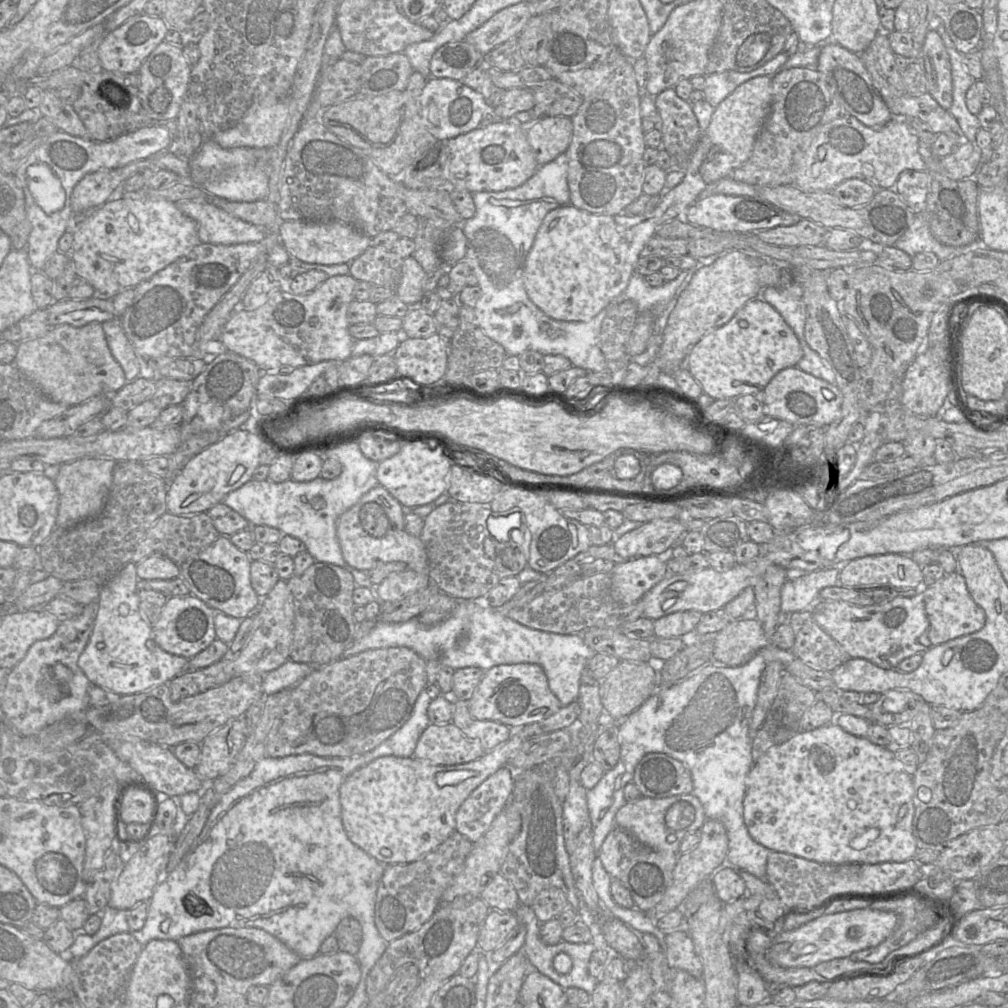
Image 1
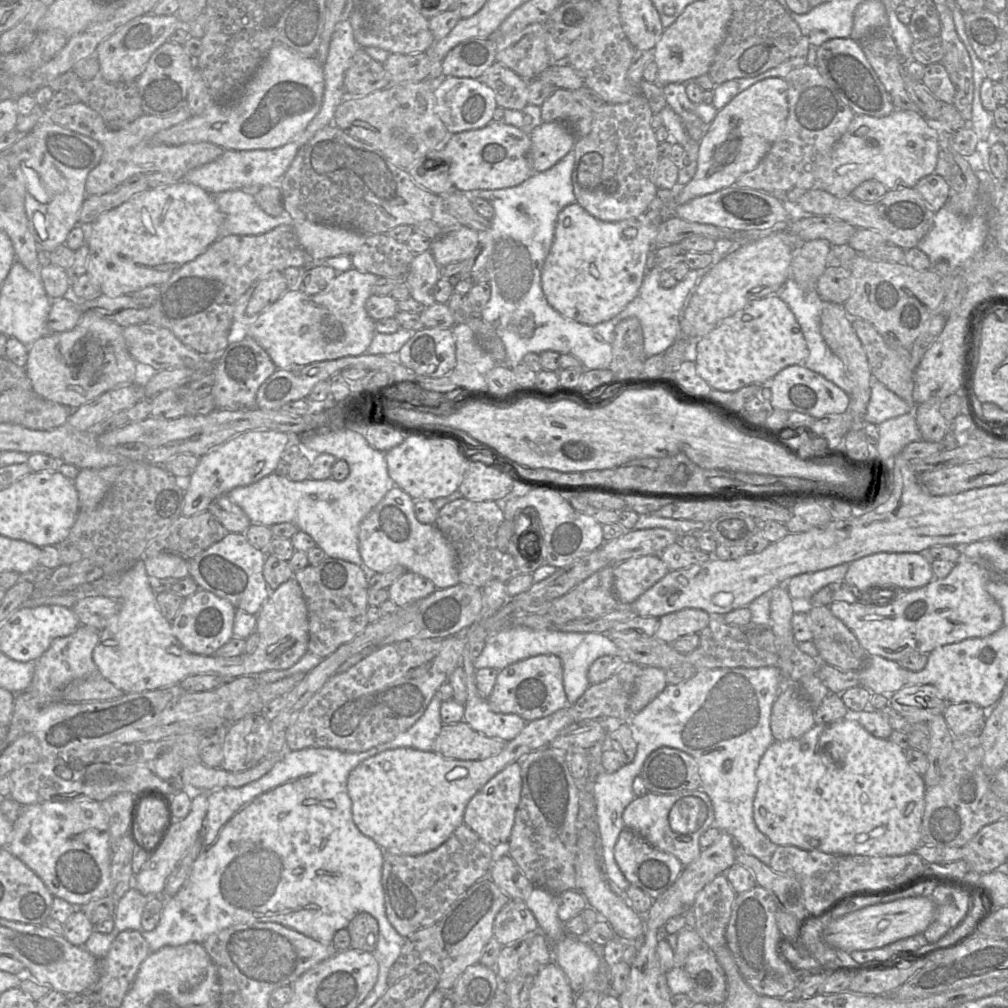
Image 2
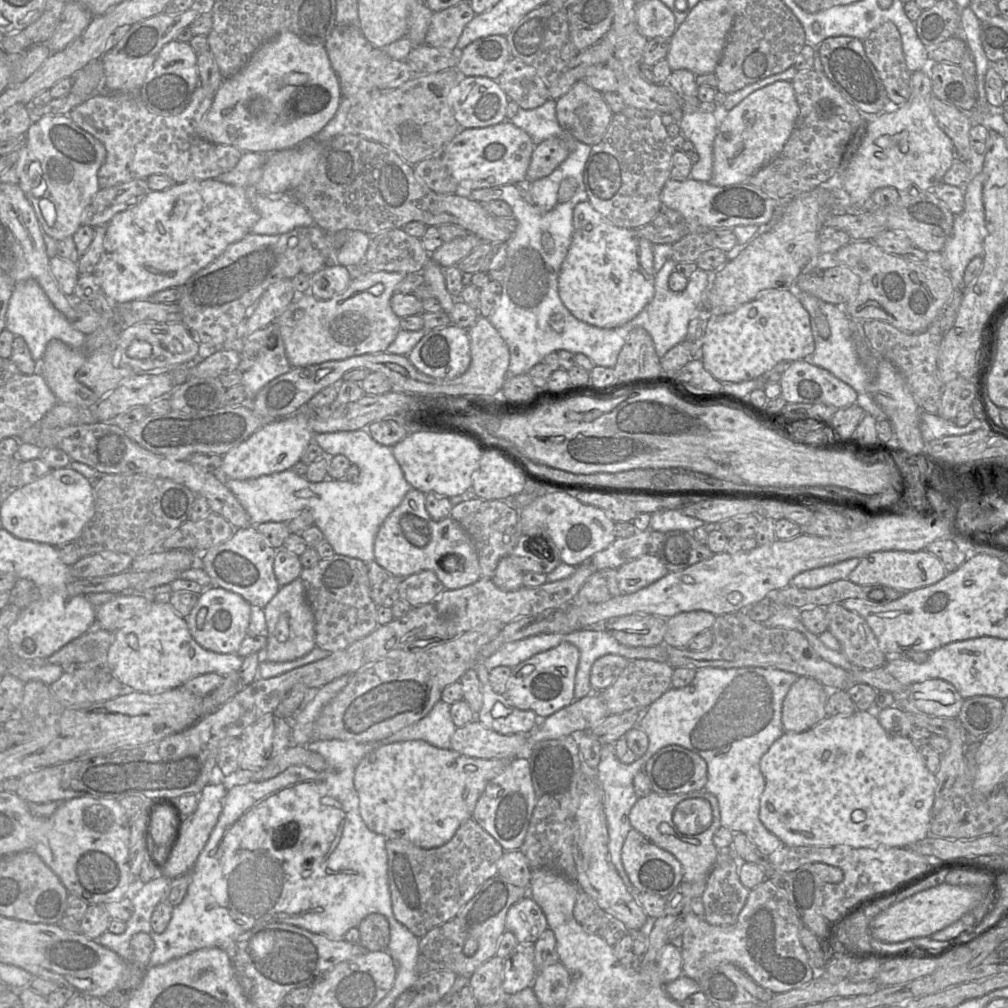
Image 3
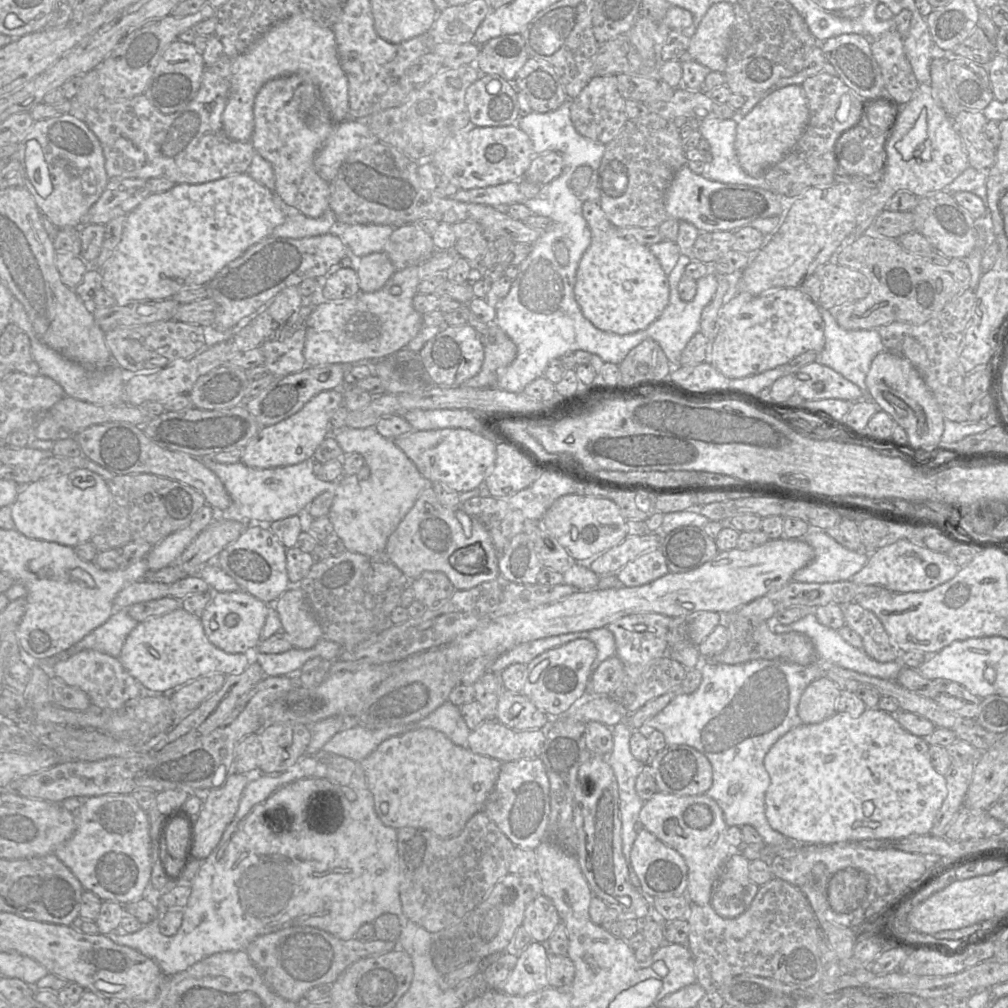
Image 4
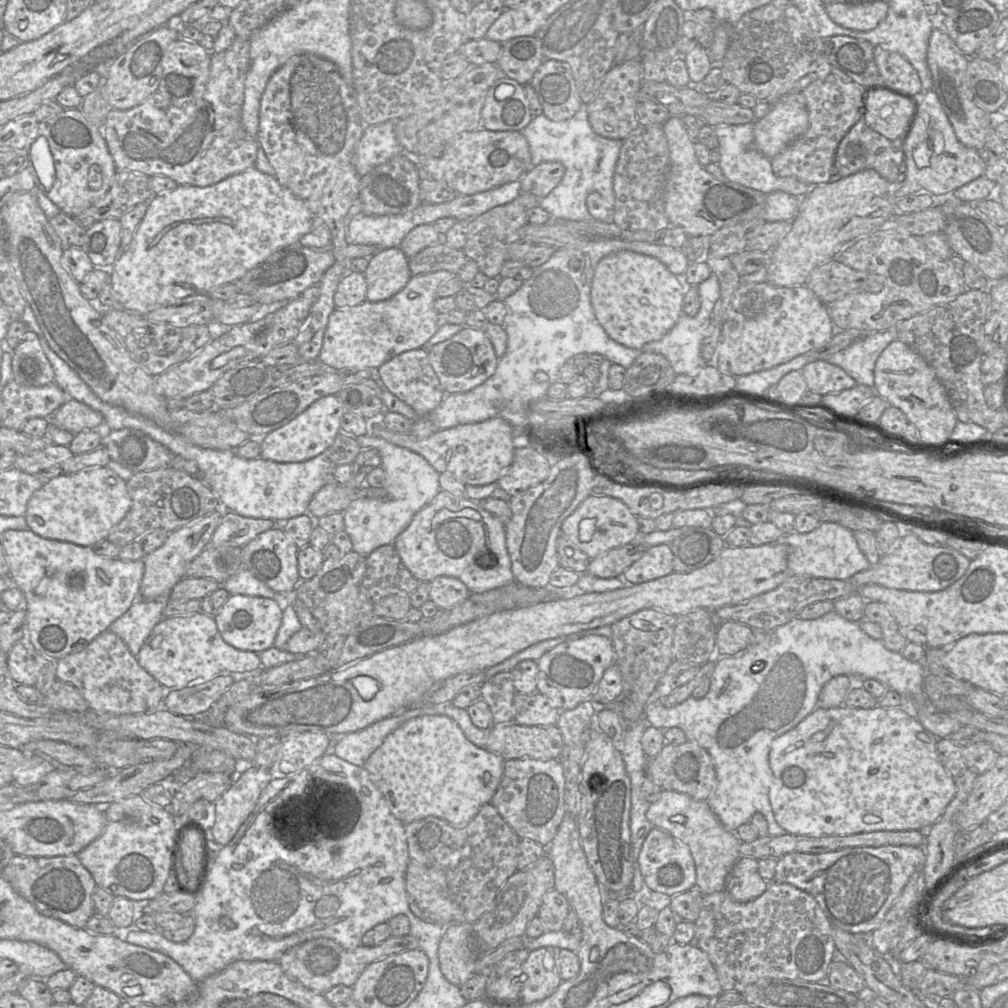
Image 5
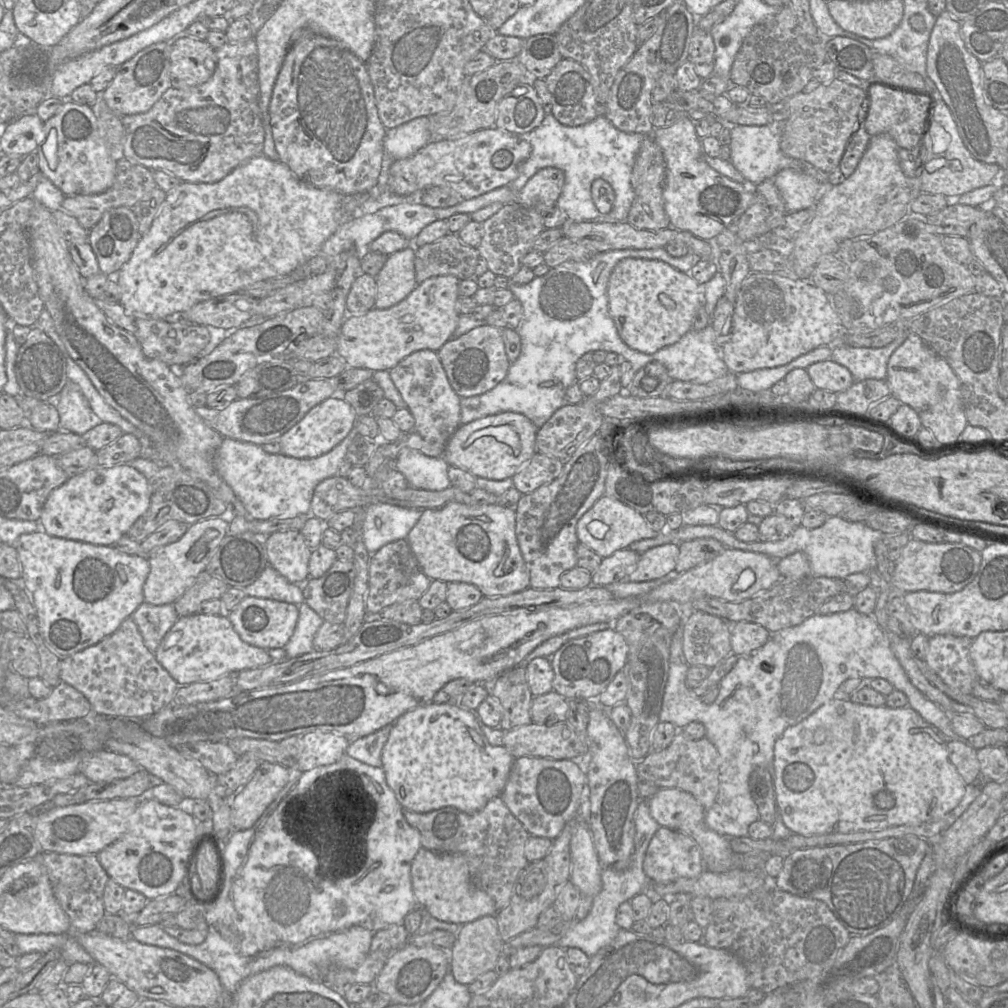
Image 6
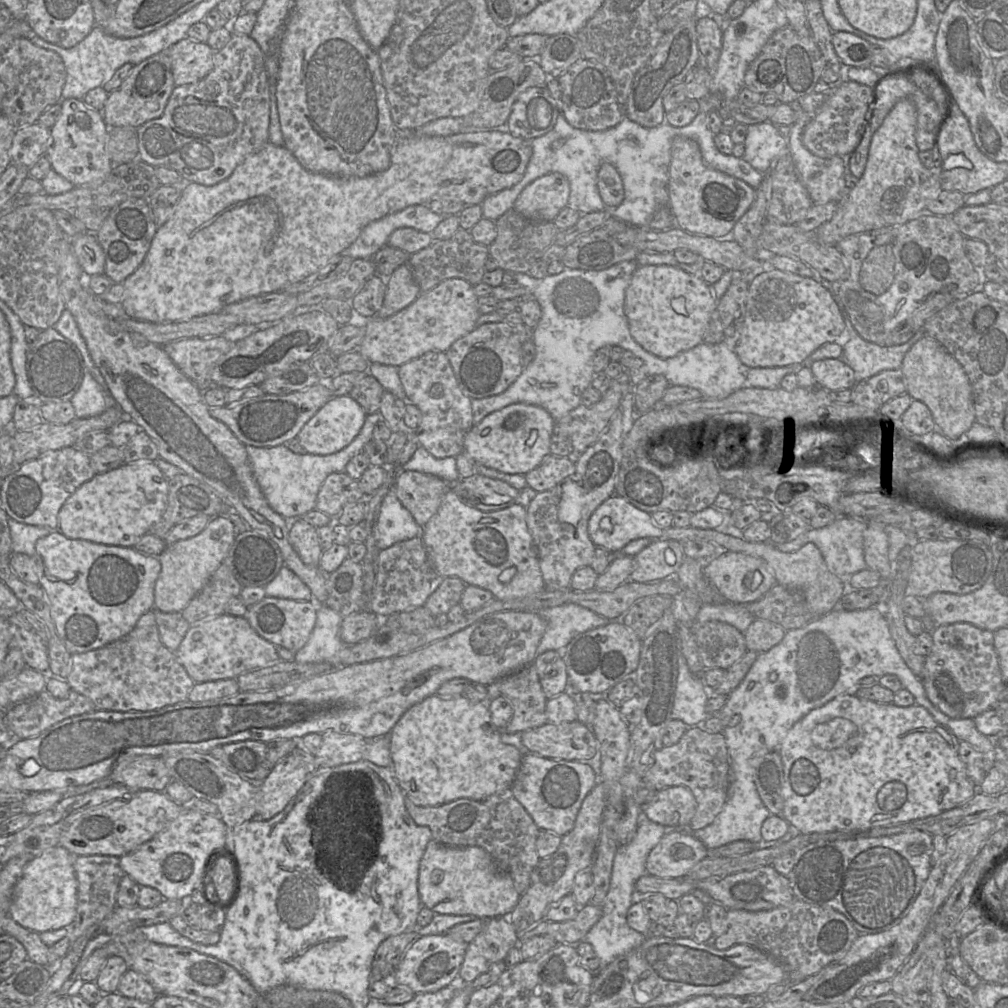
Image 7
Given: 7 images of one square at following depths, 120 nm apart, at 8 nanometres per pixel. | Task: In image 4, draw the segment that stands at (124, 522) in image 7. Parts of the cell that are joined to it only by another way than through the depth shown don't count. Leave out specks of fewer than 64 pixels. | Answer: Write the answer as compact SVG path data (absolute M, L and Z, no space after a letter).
M85 468L21 486L16 500L11 505L15 529L28 538L55 542L72 548L90 541L103 524L111 502L107 482Z

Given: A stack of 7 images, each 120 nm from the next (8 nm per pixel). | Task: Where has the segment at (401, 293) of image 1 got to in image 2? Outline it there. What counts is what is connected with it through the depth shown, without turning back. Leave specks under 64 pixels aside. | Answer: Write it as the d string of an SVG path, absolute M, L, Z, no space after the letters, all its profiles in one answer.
M430 251L414 256L405 278L410 296L424 307L435 304L433 288L440 278L440 266Z

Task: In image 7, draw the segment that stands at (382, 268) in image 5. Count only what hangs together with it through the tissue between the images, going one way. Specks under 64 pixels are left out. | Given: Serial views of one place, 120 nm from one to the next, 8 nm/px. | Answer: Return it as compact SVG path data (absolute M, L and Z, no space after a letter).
M409 263L400 265L386 278L384 301L377 317L387 318L394 315L413 303L419 294L420 289Z

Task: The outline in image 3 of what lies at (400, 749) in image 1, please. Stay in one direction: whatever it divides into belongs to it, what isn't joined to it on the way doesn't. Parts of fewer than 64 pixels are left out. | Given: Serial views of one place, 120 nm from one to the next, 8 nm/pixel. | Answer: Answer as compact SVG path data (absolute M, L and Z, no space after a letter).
M440 700L420 721L379 740L380 746L395 742L424 740L437 748L450 749L451 737L456 728L451 719L450 705Z

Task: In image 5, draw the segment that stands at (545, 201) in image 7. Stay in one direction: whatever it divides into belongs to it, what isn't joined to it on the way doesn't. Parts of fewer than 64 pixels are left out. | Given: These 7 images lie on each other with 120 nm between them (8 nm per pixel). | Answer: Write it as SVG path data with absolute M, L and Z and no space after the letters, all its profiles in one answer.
M555 161L534 166L520 179L520 191L542 199L559 184L564 171L564 166Z

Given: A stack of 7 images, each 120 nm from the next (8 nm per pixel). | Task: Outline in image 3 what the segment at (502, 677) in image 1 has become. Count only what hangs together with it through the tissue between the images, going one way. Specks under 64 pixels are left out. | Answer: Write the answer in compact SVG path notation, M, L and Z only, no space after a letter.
M569 642L538 653L511 668L511 676L502 695L514 708L531 710L539 717L548 717L575 700L575 675L579 657L578 648Z

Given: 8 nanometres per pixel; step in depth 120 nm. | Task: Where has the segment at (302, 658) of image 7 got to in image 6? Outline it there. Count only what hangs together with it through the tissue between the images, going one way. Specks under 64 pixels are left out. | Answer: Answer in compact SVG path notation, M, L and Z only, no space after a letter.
M305 602L297 605L299 617L295 630L283 650L287 658L295 658L315 650L313 640L324 620Z

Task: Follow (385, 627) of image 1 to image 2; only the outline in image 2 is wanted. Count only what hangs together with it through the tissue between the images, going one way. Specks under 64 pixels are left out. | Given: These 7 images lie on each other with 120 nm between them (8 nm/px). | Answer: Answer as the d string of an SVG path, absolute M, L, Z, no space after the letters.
M512 625L487 638L481 654L474 661L474 667L476 670L494 668L500 671L527 658L547 654L561 659L563 686L569 705L574 704L590 686L588 670L597 658L605 655L622 656L622 652L607 633L534 630Z

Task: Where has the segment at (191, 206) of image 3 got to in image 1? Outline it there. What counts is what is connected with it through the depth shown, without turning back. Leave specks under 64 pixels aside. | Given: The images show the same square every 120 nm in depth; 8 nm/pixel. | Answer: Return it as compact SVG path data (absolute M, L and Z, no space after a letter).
M120 191L113 195L108 201L101 206L91 210L89 214L80 221L75 221L71 226L73 234L73 245L69 253L69 258L73 261L76 275L86 280L95 290L97 295L110 297L129 288L134 288L139 283L151 278L154 274L175 262L180 257L188 254L195 246L200 243L196 222L184 215L175 205L175 202L168 200L141 200L123 197Z

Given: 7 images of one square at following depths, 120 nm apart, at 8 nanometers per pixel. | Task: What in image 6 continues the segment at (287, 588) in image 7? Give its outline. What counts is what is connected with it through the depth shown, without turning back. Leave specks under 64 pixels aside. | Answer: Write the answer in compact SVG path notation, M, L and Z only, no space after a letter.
M267 566L251 585L241 588L247 596L300 605L304 603L301 585L289 582L271 566Z

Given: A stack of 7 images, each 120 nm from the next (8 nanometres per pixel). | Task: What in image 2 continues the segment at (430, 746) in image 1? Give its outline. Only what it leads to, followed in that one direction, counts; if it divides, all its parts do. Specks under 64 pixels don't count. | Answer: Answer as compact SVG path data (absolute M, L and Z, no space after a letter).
M462 721L442 726L434 752L456 760L484 760L500 753L507 742L487 737Z

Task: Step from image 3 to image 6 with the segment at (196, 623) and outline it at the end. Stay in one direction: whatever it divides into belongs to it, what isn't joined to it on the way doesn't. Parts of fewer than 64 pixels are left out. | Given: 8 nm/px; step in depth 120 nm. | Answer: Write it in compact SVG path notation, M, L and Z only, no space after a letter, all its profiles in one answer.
M246 596L227 615L234 630L246 643L263 649L284 648L299 617L298 606L276 600Z

